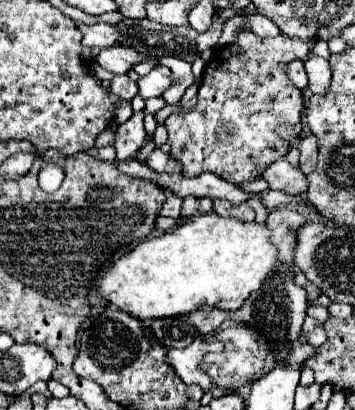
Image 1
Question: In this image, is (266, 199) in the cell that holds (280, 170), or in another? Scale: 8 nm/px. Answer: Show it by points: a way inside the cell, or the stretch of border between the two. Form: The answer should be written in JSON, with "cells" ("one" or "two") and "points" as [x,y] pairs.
{"cells":"two","points":[[269,188],[282,191],[284,194],[287,195],[305,196]]}

